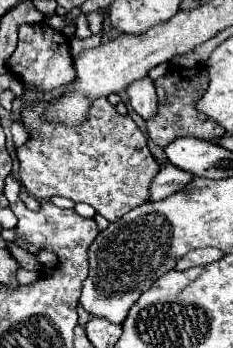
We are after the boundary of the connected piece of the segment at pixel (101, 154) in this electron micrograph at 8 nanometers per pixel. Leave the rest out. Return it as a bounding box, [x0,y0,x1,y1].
[16,97,160,223]

